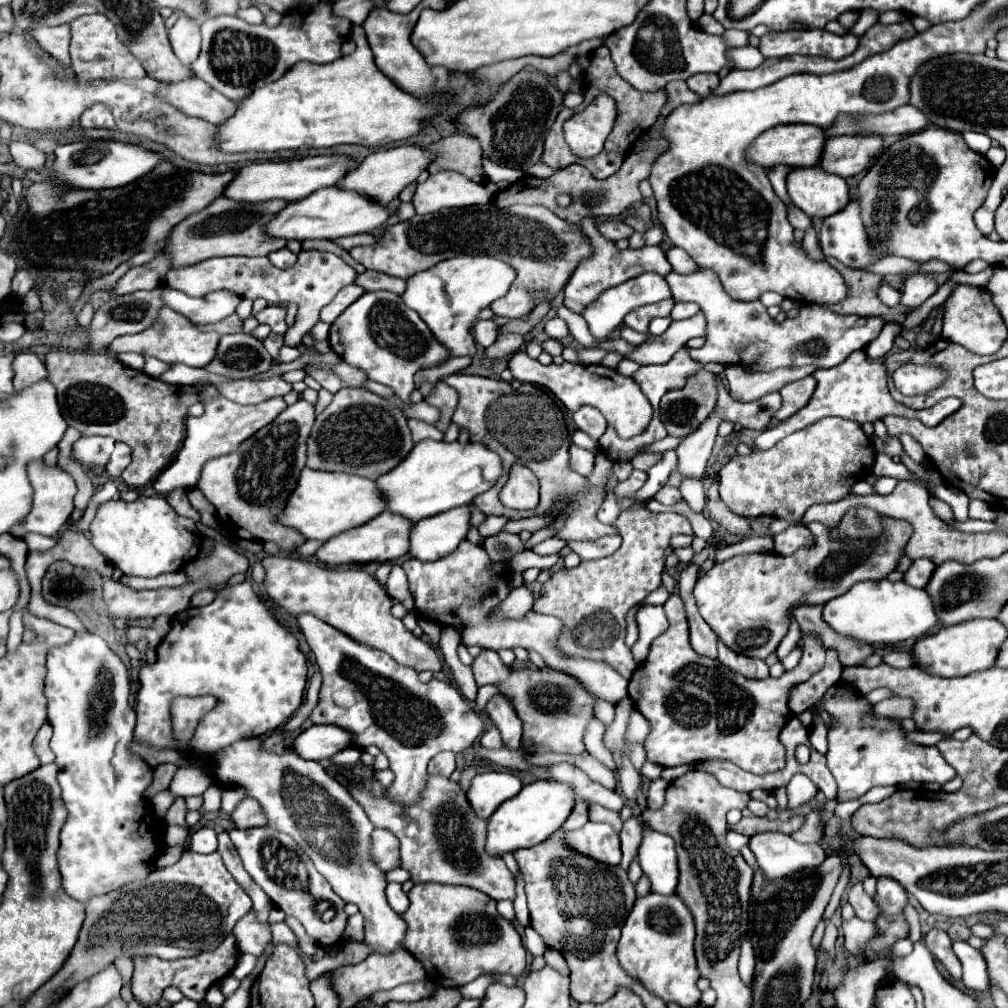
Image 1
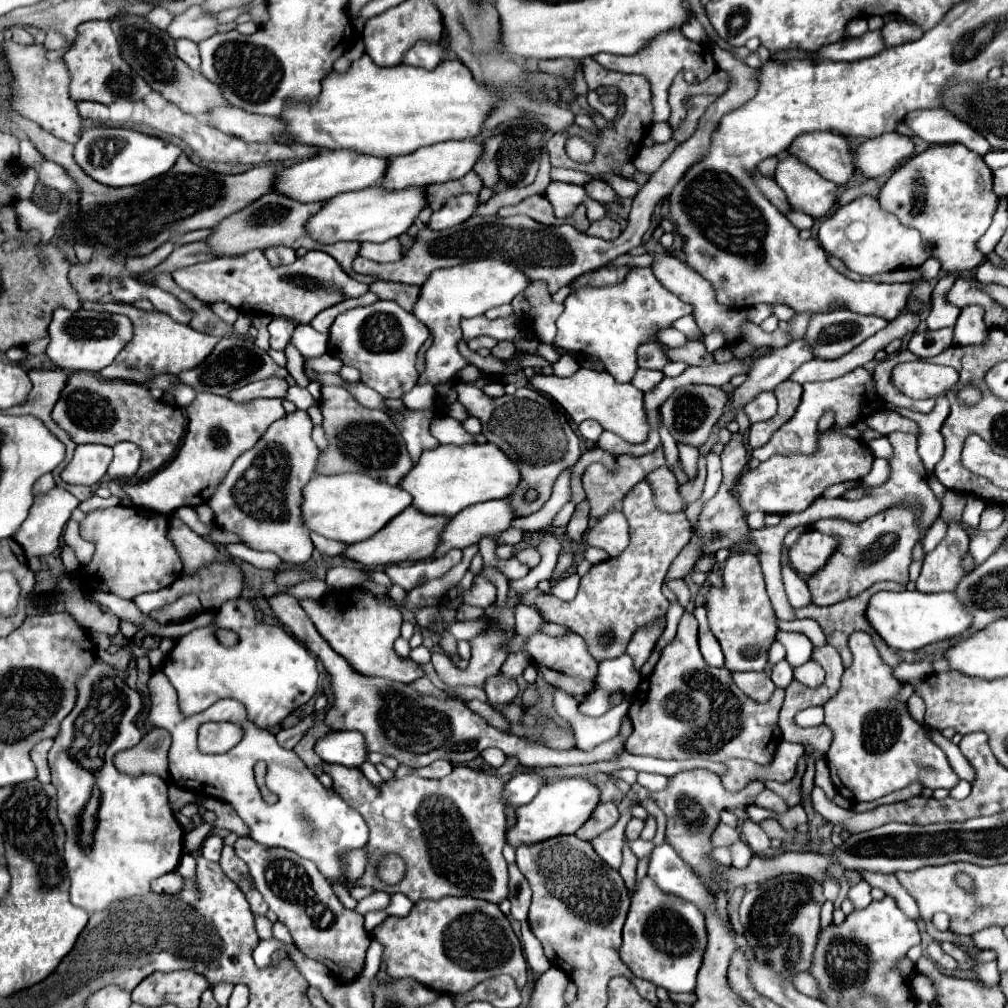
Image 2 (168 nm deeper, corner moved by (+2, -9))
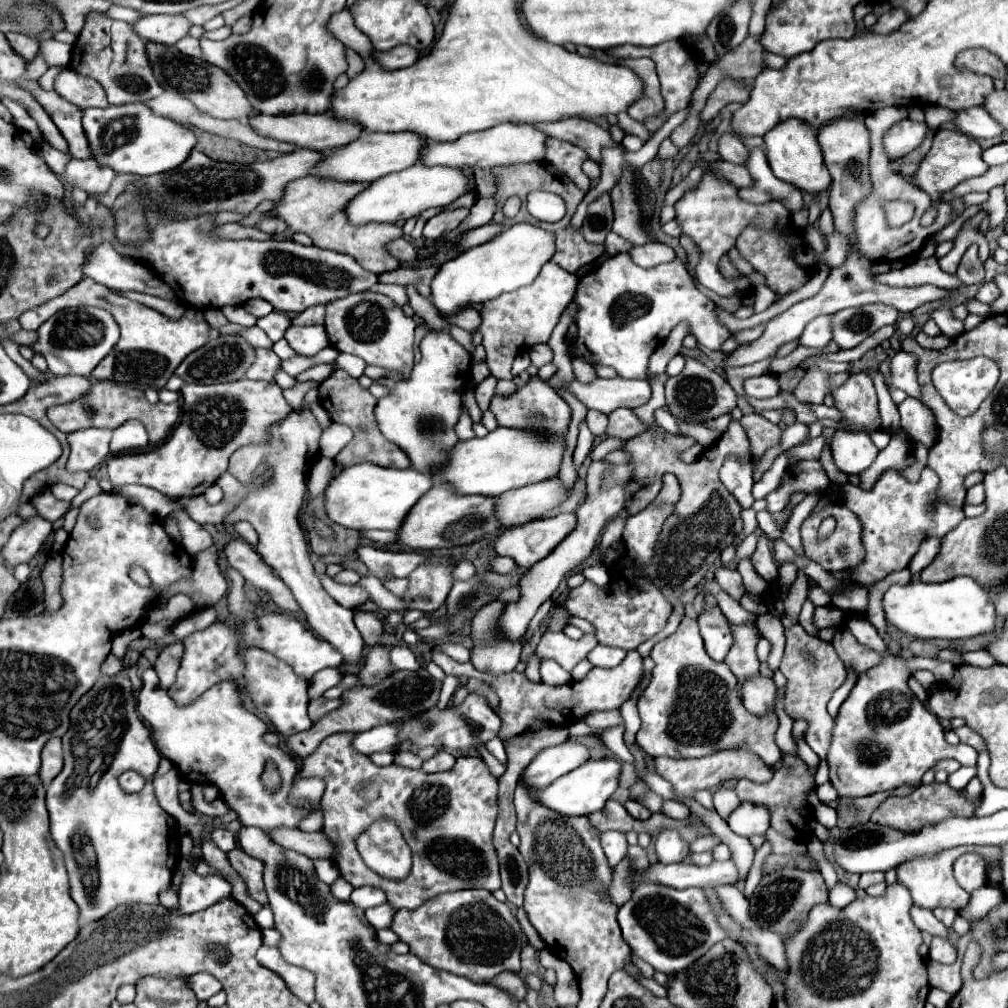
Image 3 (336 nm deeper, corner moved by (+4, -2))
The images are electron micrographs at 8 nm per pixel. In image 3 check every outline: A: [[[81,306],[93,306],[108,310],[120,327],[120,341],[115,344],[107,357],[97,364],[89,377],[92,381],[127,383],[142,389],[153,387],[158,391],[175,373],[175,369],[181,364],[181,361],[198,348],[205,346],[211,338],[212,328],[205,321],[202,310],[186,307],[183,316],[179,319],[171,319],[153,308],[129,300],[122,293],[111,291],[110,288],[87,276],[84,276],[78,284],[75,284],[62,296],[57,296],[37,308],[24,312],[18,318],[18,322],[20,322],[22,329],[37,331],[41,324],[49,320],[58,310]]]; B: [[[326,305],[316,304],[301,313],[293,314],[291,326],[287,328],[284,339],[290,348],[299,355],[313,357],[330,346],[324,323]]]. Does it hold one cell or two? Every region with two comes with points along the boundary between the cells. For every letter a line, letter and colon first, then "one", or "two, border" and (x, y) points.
A: one
B: two, border (291, 325), (293, 323), (298, 325), (323, 325)

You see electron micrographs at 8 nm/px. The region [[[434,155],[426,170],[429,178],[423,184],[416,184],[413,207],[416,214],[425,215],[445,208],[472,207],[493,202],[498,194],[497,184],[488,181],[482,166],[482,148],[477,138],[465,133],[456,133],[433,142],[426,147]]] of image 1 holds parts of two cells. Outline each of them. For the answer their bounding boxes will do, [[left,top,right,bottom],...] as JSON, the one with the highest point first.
[[426,133,488,183],[413,170,497,215]]

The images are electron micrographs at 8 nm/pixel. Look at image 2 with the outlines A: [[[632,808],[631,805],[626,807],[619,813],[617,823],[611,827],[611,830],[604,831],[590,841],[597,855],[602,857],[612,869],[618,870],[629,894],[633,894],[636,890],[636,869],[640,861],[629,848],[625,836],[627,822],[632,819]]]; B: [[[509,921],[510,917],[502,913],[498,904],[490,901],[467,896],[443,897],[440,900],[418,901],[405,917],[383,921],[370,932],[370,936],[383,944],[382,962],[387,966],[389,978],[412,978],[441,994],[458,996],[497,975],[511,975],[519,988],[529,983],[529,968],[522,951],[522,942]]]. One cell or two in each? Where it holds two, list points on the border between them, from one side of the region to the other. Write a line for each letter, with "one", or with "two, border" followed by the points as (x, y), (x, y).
A: two, border (627, 843), (621, 849), (619, 869)
B: one

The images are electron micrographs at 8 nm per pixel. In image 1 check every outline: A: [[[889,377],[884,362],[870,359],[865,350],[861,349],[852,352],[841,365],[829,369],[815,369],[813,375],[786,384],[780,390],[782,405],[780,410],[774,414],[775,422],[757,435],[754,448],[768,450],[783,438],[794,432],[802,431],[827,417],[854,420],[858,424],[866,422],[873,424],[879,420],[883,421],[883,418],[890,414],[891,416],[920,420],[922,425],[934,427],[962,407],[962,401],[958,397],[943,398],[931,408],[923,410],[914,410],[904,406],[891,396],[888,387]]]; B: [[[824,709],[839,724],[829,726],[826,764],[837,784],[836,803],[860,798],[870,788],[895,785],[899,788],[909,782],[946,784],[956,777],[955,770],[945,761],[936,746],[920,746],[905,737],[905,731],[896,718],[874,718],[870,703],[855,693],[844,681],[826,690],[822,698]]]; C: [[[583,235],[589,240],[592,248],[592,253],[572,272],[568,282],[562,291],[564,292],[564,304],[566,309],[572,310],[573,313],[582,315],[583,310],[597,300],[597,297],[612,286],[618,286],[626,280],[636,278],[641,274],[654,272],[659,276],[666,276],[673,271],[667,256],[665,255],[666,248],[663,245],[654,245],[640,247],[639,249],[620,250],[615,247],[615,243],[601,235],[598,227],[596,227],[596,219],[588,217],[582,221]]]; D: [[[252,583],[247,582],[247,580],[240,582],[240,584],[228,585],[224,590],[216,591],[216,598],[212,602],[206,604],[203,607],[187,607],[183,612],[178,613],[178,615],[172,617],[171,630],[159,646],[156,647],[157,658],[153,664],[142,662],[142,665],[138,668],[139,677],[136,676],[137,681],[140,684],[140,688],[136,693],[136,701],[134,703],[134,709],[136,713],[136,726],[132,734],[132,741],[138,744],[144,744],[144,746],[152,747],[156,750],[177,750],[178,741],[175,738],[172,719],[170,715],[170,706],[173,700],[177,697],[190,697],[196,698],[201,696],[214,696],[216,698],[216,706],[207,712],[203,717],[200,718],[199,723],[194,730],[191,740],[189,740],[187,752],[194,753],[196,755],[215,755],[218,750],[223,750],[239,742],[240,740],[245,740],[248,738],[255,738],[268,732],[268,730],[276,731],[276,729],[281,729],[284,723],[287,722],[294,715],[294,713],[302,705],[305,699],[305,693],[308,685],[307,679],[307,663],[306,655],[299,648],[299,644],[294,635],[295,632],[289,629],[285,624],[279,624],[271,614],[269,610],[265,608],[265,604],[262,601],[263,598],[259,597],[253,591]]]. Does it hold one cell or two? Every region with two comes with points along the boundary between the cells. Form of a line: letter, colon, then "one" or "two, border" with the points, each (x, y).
A: two, border (813, 375), (816, 380), (816, 387), (807, 404), (784, 420), (775, 422)
B: one
C: one
D: one

